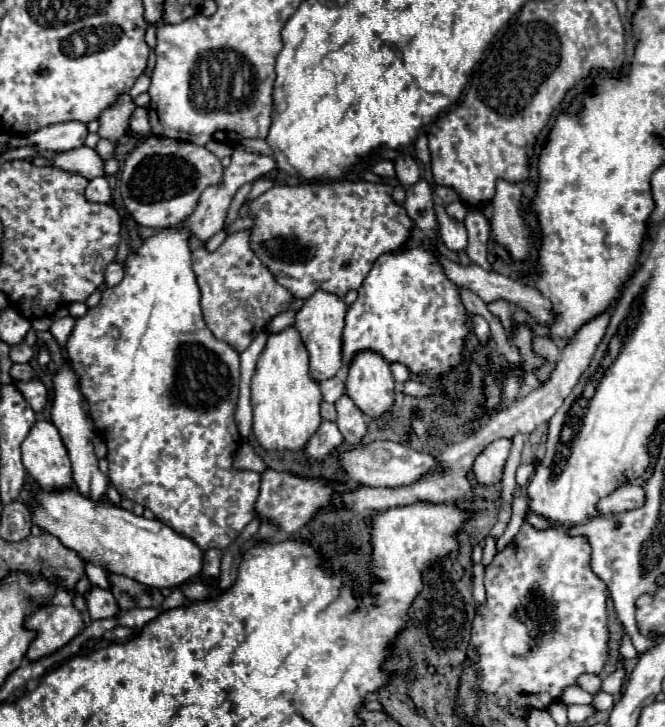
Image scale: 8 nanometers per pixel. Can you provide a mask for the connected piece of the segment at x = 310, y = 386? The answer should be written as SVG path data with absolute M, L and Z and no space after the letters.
M295 327L269 335L251 381L253 433L267 451L299 451L321 425L319 383L309 377L309 353Z

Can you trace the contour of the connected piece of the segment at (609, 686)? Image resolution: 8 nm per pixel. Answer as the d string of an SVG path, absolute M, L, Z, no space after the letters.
M617 669L617 671L609 673L609 675L603 679L601 689L603 689L605 693L611 693L611 695L619 697L619 693L621 693L621 685L623 685L623 679L625 679L625 671L623 671L623 669Z

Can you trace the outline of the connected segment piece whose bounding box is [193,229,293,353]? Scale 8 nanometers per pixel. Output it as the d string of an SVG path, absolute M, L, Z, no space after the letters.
M243 229L227 235L215 251L207 251L205 245L193 251L193 271L201 287L201 307L207 327L237 353L243 353L257 333L261 333L275 315L287 311L293 301L293 295L277 285L273 273L255 257L249 237L251 229Z

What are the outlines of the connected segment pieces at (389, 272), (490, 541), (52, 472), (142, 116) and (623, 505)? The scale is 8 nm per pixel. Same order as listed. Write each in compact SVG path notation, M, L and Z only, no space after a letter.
M421 179L413 187L407 189L405 199L405 211L413 221L411 235L407 245L403 245L399 251L381 255L369 275L365 277L363 285L357 289L359 297L357 301L347 309L345 315L345 329L343 329L343 361L349 365L353 357L361 351L375 351L379 353L387 363L401 363L411 373L423 375L429 379L437 379L447 375L451 369L461 365L465 361L465 343L469 335L469 321L467 321L467 309L461 303L459 287L449 281L449 277L443 271L443 265L437 259L437 217L435 217L435 203L433 203L433 189L431 185Z
M488 535L484 539L484 550L482 556L482 564L486 568L493 560L493 557L496 554L496 543L497 539L494 539L490 535Z
M37 421L25 437L21 451L29 477L43 491L55 493L73 485L67 449L51 421Z
M135 107L131 119L129 119L129 127L131 127L131 133L133 135L139 135L139 137L149 137L149 117L147 117L147 109L143 107Z
M625 483L619 489L615 489L613 493L609 493L607 497L599 499L597 503L597 511L599 515L609 515L609 513L621 513L621 511L629 511L635 507L641 507L645 501L645 491L641 485L631 485Z

